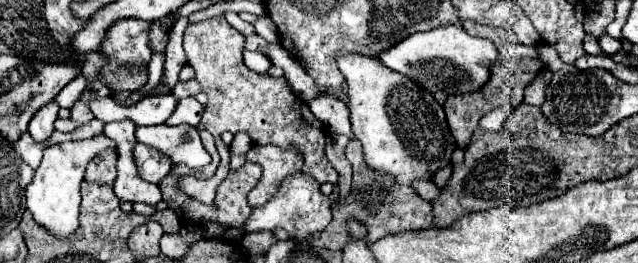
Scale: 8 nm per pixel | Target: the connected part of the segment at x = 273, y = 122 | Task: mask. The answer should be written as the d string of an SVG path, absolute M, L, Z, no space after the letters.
M216 16L198 24L188 24L184 32L184 52L186 62L194 68L194 78L200 82L202 92L208 96L208 104L204 106L204 116L198 124L198 130L208 130L215 139L220 155L220 166L210 180L184 178L182 188L198 198L204 204L214 204L218 184L228 176L230 171L230 150L222 142L224 132L246 132L254 144L278 144L278 146L300 146L304 152L304 172L316 178L318 184L338 182L338 172L328 164L324 156L326 132L324 124L310 112L308 104L302 102L286 78L272 78L268 74L252 72L242 62L244 50L244 34L232 28L224 16Z

